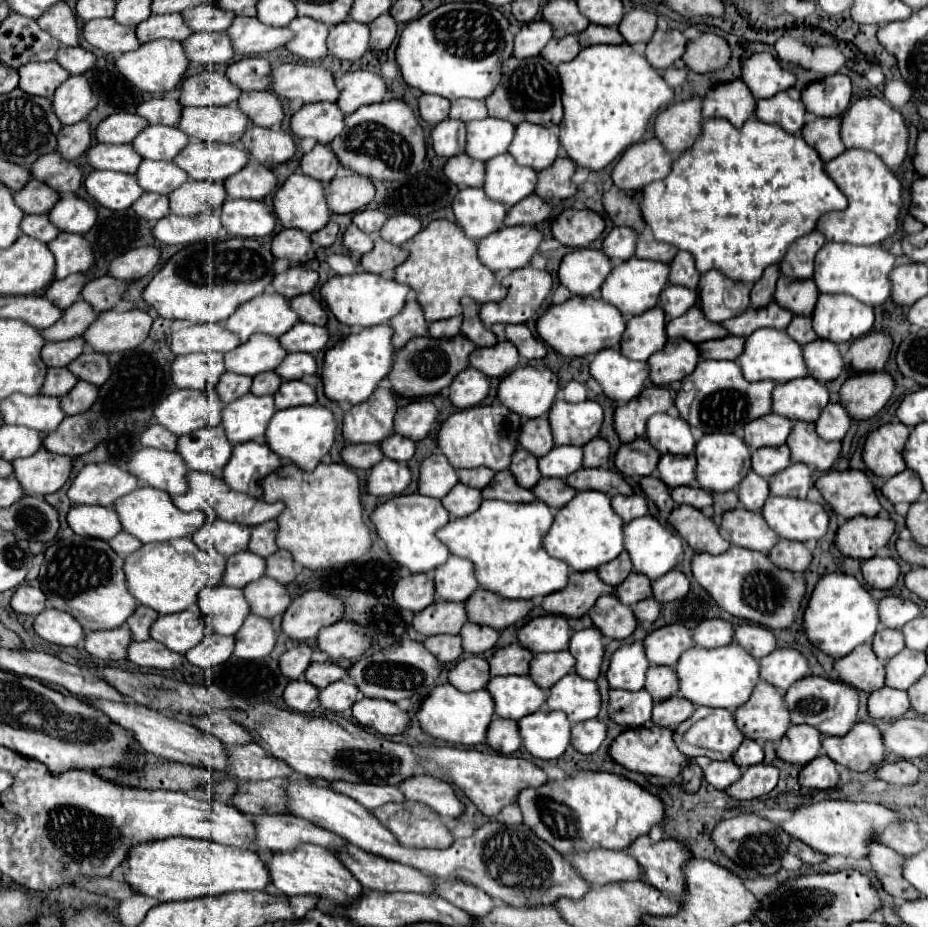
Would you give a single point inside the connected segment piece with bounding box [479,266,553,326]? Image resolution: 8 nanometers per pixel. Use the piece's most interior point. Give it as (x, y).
(526, 289)

